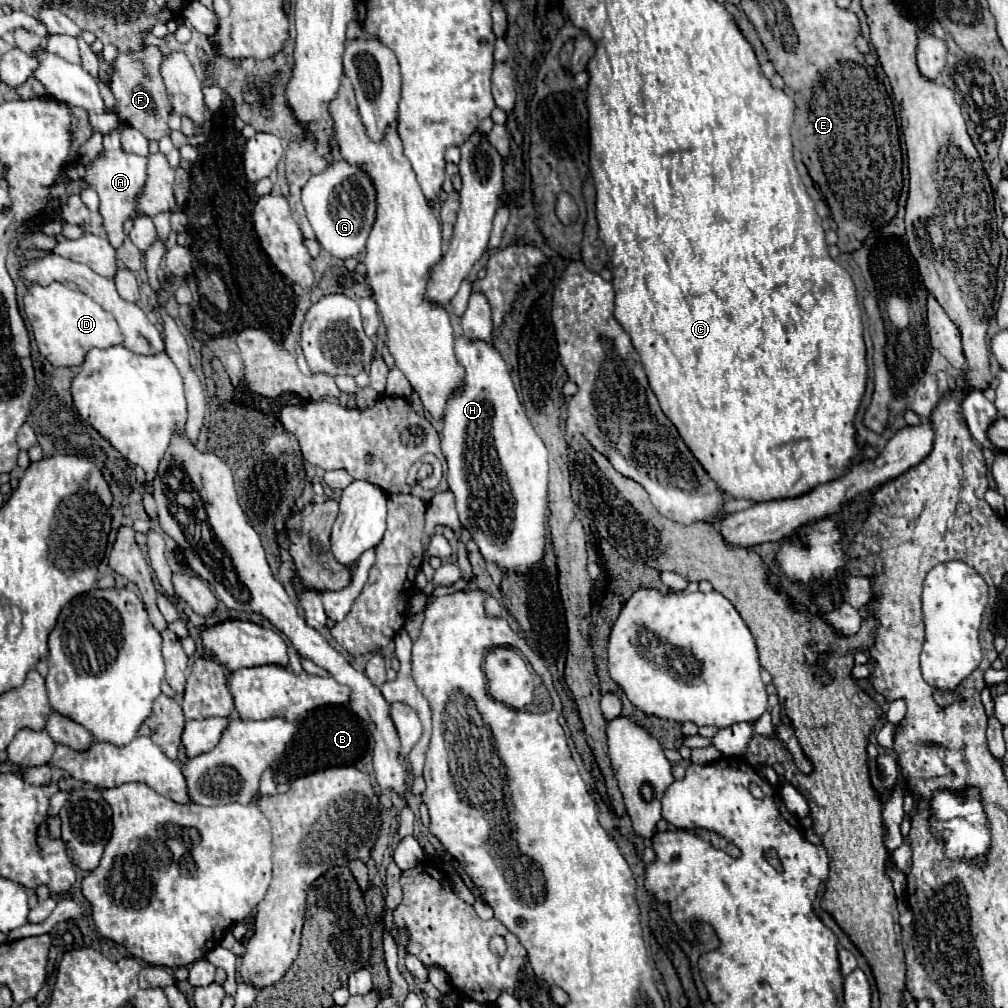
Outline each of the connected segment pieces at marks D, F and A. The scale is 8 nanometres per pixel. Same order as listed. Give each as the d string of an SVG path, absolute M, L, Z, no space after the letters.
M51 282L49 286L29 286L23 294L23 310L31 322L39 352L53 366L81 366L89 348L107 348L123 342L121 330L113 314L105 312L81 290L67 288L61 282Z
M145 46L141 52L119 54L113 64L111 90L117 98L117 114L121 122L137 128L147 140L169 136L167 118L171 114L171 102L161 78L163 52L157 46Z
M119 130L105 136L103 138L103 150L101 154L89 162L89 164L71 164L67 166L67 176L71 180L87 180L99 194L101 198L101 216L103 216L103 228L107 232L107 238L111 242L111 246L117 250L123 240L125 240L125 232L123 232L123 222L135 212L137 206L137 198L141 196L141 190L145 186L145 178L147 178L147 156L137 156L137 154L127 154L121 150L119 144Z

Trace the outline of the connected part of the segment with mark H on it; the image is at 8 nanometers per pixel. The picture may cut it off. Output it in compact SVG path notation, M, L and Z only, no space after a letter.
M459 336L455 340L455 356L457 360L461 362L461 366L465 368L465 378L463 378L463 388L459 394L451 394L449 400L447 400L447 406L445 406L445 416L443 416L443 432L441 432L441 448L443 448L443 454L447 458L447 482L449 482L449 490L455 494L455 500L457 500L457 510L459 510L459 518L461 518L461 524L463 528L469 530L471 538L479 544L479 550L483 554L483 558L487 562L495 562L503 572L507 570L515 570L519 574L525 574L529 572L531 568L535 568L541 560L543 560L543 552L545 552L545 522L547 522L547 516L549 516L549 508L547 508L547 448L543 444L543 440L535 434L519 398L517 398L517 392L515 392L515 386L513 386L513 380L509 376L509 370L501 358L501 354L487 342L467 342L463 336Z

